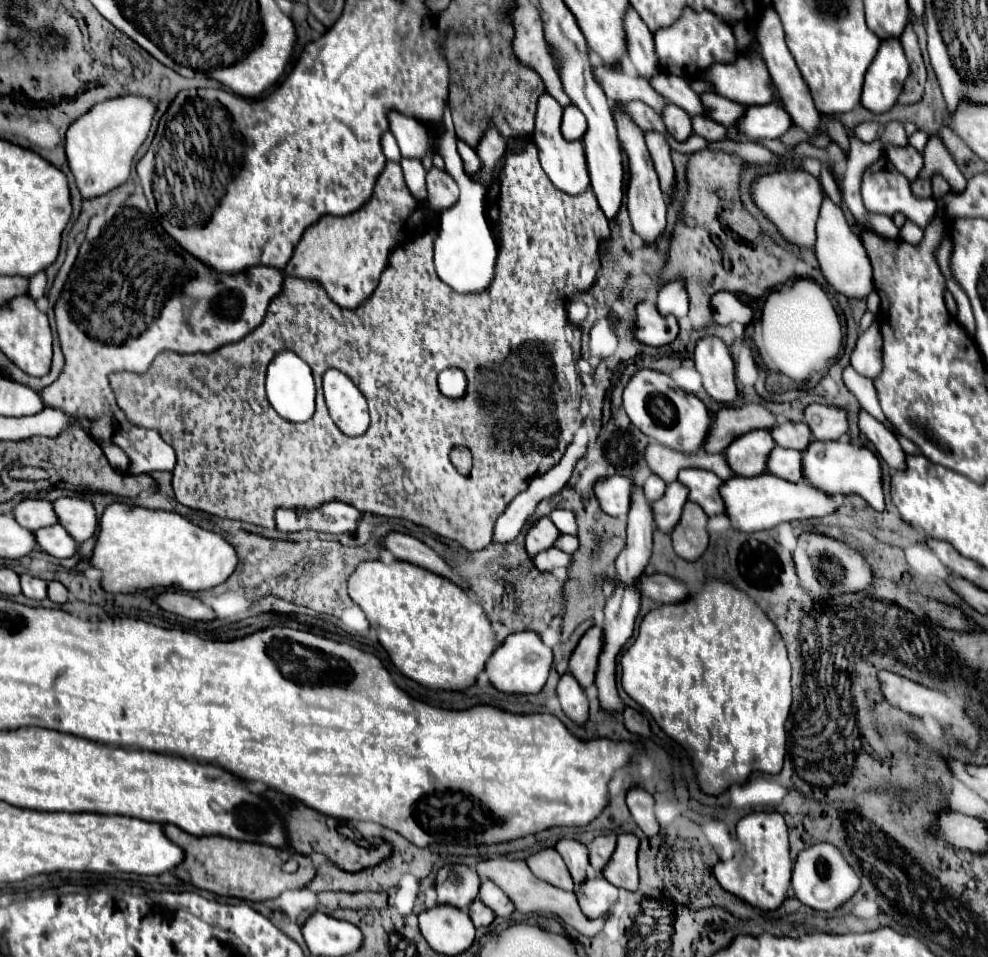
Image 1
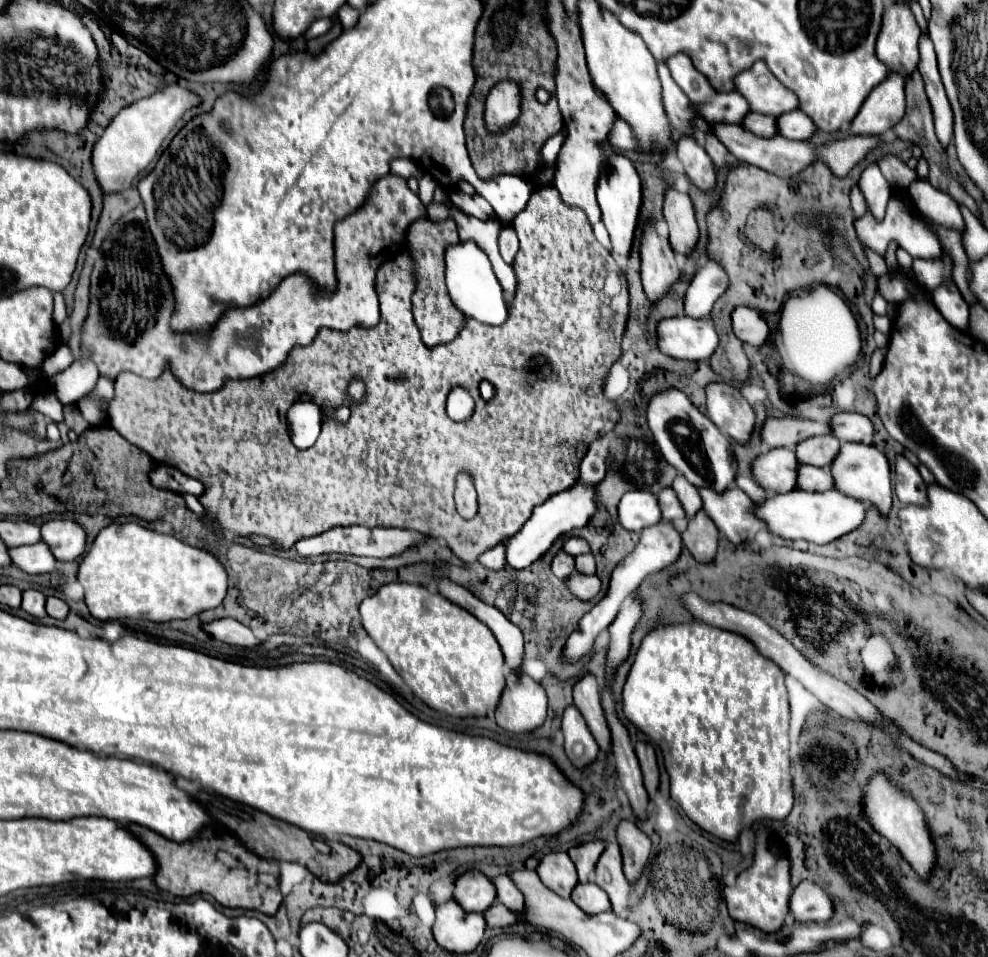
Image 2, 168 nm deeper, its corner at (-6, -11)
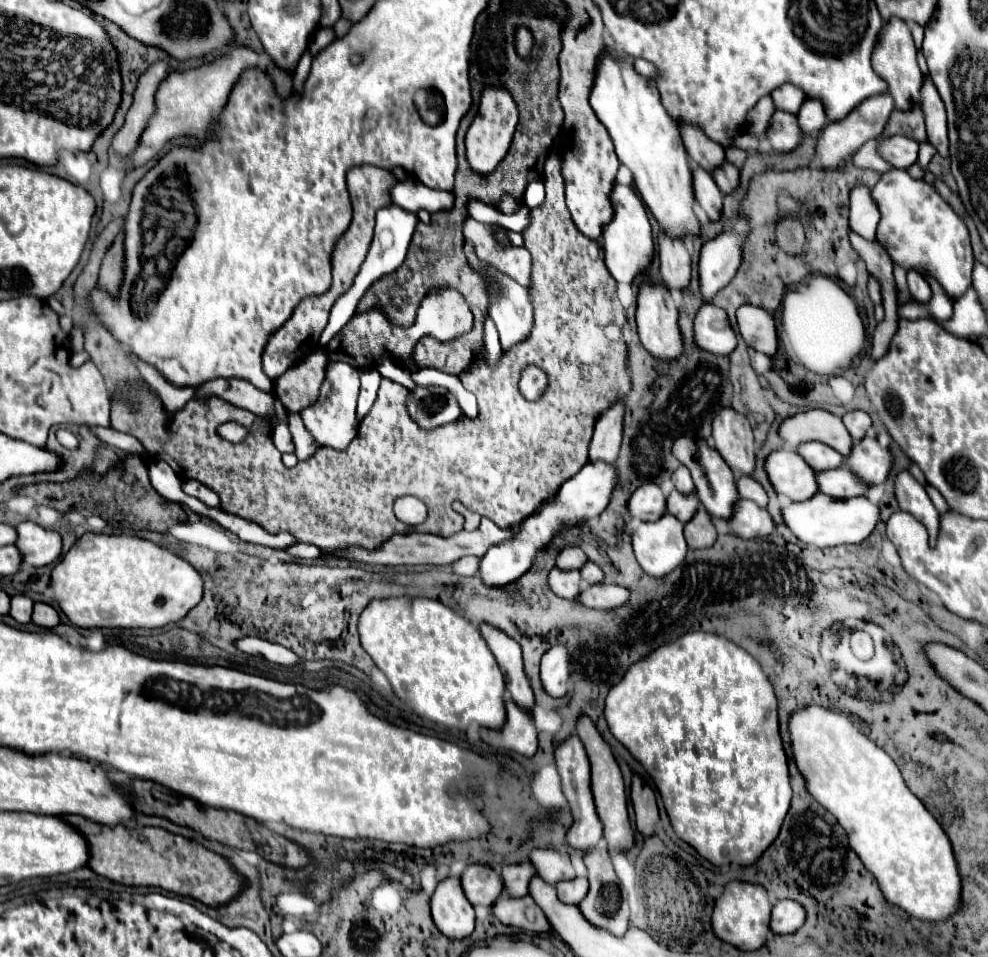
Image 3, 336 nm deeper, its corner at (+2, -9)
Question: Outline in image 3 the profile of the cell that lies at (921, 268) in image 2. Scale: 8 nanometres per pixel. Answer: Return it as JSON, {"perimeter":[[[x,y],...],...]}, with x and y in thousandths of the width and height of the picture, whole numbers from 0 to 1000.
{"perimeter":[[[925,281],[919,283],[917,289],[923,310],[927,315],[931,315],[931,317],[939,317],[942,312],[943,304],[936,290],[929,283],[925,283]]]}

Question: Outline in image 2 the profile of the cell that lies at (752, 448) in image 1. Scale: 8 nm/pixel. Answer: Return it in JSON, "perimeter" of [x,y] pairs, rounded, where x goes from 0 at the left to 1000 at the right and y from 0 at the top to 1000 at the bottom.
{"perimeter":[[[781,469],[763,482],[761,496],[769,509],[794,515],[806,511],[806,488],[808,480],[802,469]]]}

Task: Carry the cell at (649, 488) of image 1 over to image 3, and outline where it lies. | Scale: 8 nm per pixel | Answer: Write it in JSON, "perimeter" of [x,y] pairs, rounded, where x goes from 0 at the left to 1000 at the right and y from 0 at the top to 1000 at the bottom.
{"perimeter":[[[684,511],[676,517],[676,524],[674,524],[674,534],[678,538],[684,538],[684,542],[688,542],[690,546],[700,542],[700,538],[704,536],[704,530],[706,530],[706,524],[704,524],[702,515],[690,517]]]}

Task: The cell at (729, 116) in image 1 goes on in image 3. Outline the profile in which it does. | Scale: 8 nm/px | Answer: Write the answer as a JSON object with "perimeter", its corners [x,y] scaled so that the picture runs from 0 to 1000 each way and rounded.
{"perimeter":[[[785,116],[781,120],[775,141],[777,141],[777,147],[783,154],[783,158],[789,158],[789,160],[804,158],[812,145],[812,139],[806,131],[806,120],[794,118],[794,116]]]}

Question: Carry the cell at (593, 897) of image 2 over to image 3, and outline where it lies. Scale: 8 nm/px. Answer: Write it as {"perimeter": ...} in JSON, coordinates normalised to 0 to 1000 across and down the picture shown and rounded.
{"perimeter":[[[583,916],[579,921],[569,921],[567,925],[563,925],[563,931],[565,931],[565,937],[569,944],[585,946],[595,935],[595,918]]]}

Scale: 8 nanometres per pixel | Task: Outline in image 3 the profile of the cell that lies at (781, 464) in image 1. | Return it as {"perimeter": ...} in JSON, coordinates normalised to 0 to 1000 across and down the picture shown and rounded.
{"perimeter":[[[856,488],[842,490],[842,492],[828,492],[826,505],[832,515],[836,515],[840,519],[848,519],[848,521],[874,517],[879,511],[879,507],[868,503]]]}

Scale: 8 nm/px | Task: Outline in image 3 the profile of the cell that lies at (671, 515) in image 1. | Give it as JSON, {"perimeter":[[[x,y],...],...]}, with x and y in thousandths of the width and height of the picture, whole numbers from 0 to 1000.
{"perimeter":[[[692,488],[684,490],[682,496],[680,496],[680,503],[684,507],[684,513],[688,513],[690,517],[702,515],[702,507],[700,507],[700,498],[698,498],[698,492],[696,490],[692,490]]]}

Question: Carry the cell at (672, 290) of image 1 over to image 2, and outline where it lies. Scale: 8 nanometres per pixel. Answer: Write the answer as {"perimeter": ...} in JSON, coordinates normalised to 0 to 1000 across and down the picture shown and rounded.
{"perimeter":[[[717,269],[717,273],[704,285],[704,289],[696,300],[696,306],[692,312],[692,327],[702,333],[717,331],[725,312],[733,308],[735,302],[737,302],[737,287],[733,279],[729,279],[725,271]]]}

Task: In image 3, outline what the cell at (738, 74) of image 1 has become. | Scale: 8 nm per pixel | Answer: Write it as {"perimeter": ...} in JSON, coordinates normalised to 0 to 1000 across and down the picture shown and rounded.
{"perimeter":[[[794,87],[787,93],[783,93],[779,101],[781,101],[783,112],[796,118],[806,118],[816,103],[814,97],[810,97],[810,93],[806,93],[806,89],[800,89],[800,87]]]}

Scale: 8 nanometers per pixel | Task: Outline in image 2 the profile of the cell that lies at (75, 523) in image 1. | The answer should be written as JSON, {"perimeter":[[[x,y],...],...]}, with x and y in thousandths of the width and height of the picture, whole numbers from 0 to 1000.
{"perimeter":[[[51,542],[43,549],[43,565],[49,567],[55,584],[75,586],[87,574],[87,557],[75,544]]]}

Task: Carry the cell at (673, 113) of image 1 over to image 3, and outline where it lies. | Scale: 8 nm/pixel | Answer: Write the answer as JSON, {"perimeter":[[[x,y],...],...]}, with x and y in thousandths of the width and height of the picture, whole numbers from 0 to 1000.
{"perimeter":[[[706,172],[700,175],[700,189],[702,189],[702,206],[713,216],[717,229],[725,231],[731,220],[731,202],[727,193],[723,191],[721,183],[717,183],[717,179],[709,177]]]}

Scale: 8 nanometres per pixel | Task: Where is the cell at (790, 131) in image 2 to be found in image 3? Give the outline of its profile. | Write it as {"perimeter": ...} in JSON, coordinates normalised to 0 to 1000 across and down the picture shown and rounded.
{"perimeter":[[[816,103],[816,106],[812,108],[806,124],[808,124],[810,137],[818,141],[818,139],[824,139],[824,137],[828,139],[828,137],[832,135],[832,131],[834,131],[834,124],[836,124],[836,122],[834,122],[834,114],[832,114],[830,106],[820,106],[820,103]]]}

